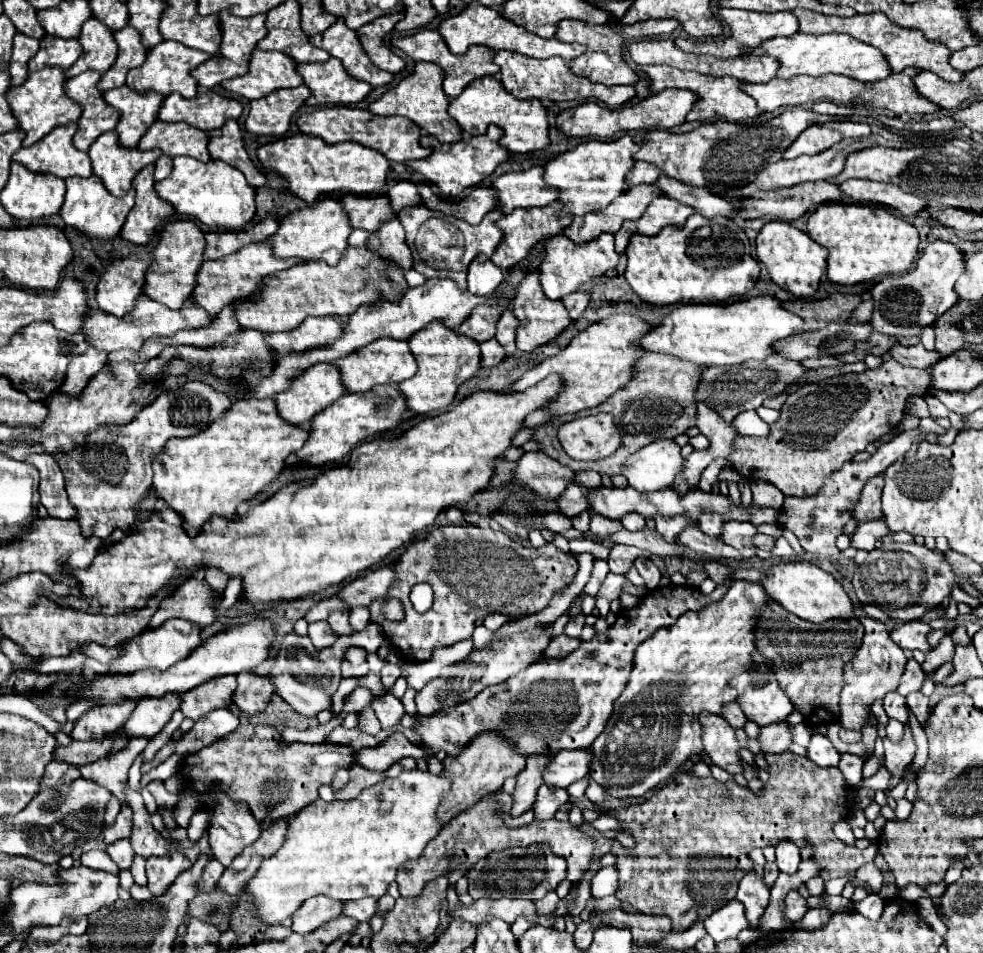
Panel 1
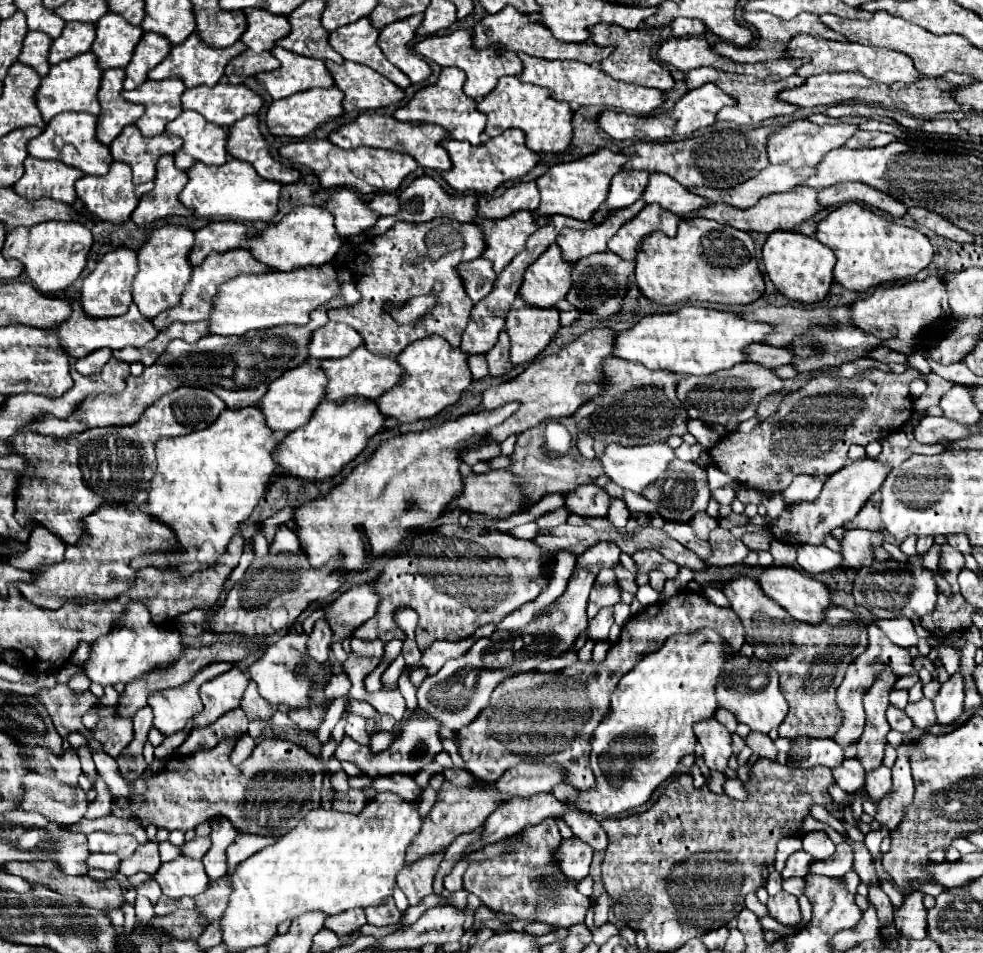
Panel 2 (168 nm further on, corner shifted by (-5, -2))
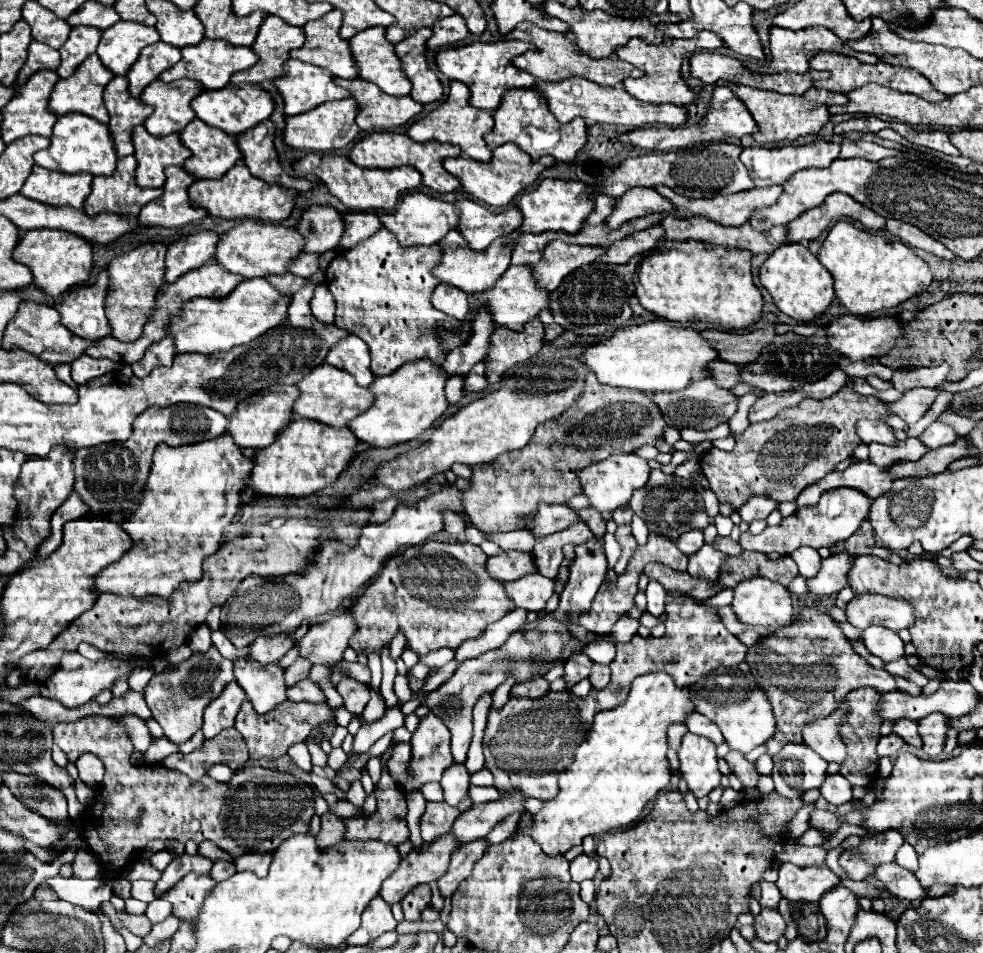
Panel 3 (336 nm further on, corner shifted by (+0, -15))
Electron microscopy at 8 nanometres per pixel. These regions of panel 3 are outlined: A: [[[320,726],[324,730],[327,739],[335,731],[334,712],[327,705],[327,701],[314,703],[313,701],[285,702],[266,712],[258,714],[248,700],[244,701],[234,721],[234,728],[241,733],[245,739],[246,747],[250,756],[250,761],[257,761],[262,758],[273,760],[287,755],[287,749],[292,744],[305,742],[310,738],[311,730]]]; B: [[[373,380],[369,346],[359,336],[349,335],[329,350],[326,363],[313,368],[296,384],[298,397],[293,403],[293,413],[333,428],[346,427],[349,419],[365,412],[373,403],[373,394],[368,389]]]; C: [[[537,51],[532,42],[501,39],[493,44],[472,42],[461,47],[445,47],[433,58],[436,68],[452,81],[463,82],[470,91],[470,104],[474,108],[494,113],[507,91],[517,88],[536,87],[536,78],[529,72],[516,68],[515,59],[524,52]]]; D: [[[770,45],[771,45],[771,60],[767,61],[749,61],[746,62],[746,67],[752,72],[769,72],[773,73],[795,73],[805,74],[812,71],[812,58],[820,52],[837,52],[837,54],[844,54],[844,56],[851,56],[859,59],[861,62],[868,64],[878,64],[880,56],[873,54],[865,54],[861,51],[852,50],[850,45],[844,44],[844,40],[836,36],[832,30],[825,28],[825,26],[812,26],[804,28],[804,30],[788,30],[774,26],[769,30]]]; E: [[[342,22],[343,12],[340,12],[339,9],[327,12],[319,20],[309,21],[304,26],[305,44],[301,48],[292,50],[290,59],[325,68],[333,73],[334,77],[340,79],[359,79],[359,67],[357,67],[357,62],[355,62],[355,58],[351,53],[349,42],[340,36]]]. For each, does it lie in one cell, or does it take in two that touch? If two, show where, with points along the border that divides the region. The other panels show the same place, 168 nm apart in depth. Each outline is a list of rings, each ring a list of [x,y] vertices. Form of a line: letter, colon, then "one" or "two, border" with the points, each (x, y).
A: one
B: two, border (326, 363), (328, 362), (346, 371), (357, 383), (367, 387)
C: one
D: one
E: one

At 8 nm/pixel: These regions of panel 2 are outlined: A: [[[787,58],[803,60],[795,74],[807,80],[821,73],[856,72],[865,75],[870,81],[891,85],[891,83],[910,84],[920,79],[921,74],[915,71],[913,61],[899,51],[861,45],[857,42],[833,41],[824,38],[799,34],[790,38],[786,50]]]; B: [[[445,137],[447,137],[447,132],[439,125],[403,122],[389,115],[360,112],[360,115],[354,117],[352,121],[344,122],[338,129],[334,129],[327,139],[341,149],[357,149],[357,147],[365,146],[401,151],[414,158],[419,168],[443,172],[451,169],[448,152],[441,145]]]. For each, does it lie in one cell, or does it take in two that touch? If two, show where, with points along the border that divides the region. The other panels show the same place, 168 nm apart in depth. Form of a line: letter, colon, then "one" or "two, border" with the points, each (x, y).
A: one
B: one

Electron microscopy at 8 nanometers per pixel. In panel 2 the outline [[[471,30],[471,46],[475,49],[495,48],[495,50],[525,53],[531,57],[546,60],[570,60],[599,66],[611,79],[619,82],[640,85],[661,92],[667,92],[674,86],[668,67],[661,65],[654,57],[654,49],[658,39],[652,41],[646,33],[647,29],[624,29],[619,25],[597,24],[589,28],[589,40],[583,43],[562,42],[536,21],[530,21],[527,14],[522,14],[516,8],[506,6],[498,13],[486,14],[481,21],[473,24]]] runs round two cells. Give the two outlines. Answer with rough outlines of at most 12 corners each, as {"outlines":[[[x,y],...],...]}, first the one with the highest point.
{"outlines":[[[506,6],[473,24],[475,49],[525,53],[599,66],[611,54],[562,42]],[[597,24],[589,40],[611,54],[611,79],[667,92],[675,80],[644,28]]]}

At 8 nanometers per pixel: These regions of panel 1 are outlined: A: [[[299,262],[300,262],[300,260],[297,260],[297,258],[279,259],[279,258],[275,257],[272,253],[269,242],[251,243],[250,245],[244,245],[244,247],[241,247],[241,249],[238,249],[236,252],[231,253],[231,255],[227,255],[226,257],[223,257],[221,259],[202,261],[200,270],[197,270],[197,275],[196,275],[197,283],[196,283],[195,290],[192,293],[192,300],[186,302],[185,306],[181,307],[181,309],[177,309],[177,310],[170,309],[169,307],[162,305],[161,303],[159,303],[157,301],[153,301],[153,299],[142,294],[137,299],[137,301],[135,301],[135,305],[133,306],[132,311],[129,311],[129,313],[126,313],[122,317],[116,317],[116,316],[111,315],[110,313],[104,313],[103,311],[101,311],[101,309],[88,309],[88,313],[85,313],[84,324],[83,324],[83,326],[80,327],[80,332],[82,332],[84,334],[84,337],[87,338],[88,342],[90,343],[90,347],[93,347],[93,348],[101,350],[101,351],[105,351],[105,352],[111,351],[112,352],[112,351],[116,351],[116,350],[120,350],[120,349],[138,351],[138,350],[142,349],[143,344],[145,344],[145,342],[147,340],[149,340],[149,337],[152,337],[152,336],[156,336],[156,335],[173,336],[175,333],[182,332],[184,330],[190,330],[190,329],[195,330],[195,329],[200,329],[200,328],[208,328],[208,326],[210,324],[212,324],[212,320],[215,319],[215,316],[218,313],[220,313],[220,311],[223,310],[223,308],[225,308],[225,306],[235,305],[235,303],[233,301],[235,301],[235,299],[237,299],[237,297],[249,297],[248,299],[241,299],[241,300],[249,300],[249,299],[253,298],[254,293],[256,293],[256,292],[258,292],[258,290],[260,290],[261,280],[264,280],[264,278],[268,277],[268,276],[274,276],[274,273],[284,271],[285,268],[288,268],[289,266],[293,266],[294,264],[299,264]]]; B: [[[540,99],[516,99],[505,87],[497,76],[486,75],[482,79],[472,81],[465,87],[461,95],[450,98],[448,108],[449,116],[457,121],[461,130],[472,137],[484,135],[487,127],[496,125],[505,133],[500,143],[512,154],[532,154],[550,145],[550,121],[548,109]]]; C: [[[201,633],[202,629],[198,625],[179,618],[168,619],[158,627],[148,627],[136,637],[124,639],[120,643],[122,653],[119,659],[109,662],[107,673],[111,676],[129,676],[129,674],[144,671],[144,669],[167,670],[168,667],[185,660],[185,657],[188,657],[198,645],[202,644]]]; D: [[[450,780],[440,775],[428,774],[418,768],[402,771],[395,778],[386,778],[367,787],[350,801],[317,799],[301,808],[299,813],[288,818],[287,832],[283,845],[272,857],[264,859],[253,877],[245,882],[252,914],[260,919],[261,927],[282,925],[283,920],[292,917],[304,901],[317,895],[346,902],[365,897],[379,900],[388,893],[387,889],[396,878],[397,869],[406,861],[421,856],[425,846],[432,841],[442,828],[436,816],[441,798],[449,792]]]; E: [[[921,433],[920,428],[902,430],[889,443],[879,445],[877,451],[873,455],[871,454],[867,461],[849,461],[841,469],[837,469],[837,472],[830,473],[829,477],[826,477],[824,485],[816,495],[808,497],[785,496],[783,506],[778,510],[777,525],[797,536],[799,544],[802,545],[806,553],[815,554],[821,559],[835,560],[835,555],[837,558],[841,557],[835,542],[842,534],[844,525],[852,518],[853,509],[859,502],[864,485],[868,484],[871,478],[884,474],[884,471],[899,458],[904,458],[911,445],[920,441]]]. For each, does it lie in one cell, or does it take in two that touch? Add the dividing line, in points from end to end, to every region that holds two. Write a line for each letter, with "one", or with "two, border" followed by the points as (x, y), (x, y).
A: two, border (191, 301), (194, 301), (214, 317)
B: one
C: one
D: one
E: one

